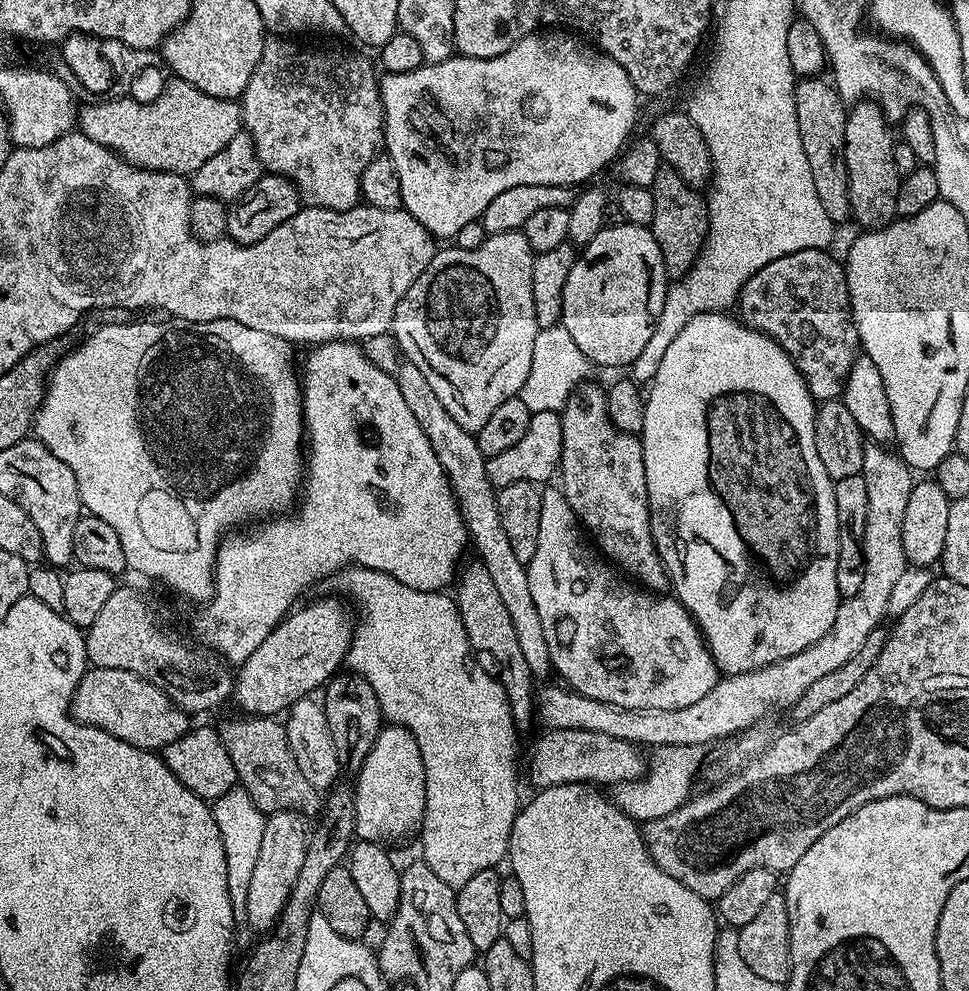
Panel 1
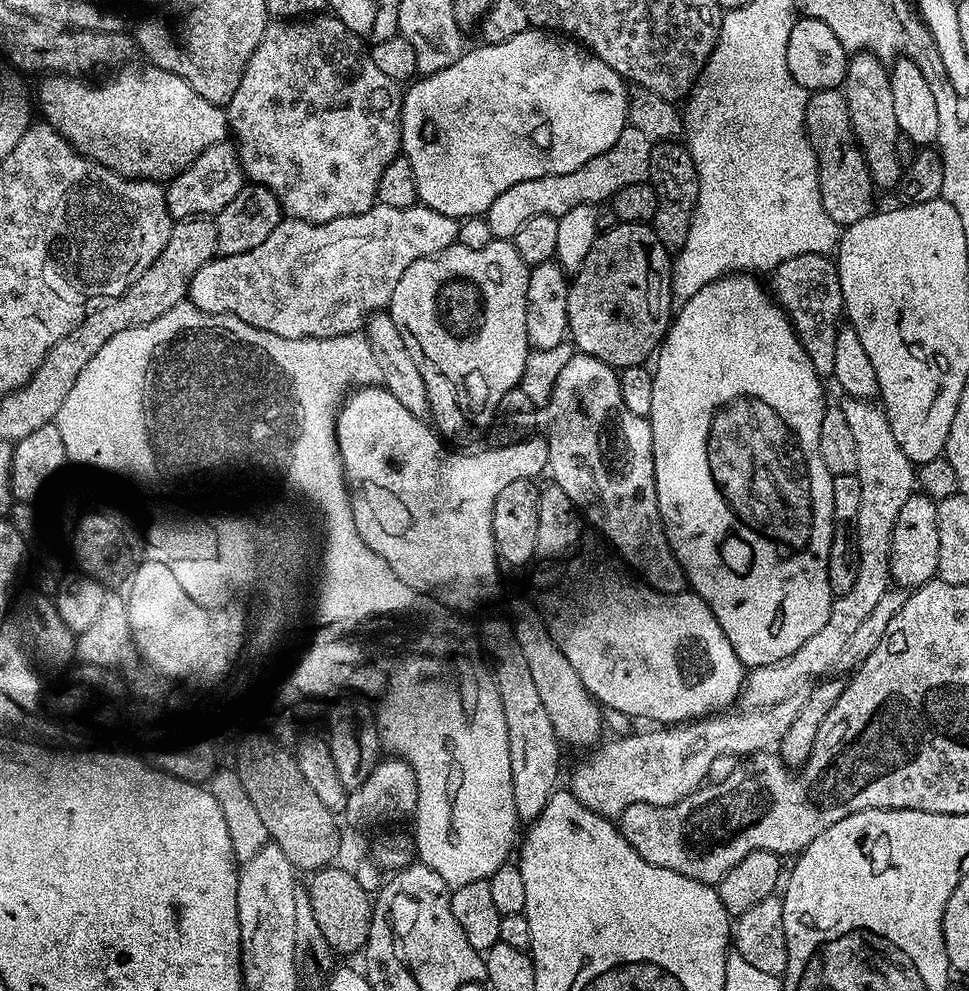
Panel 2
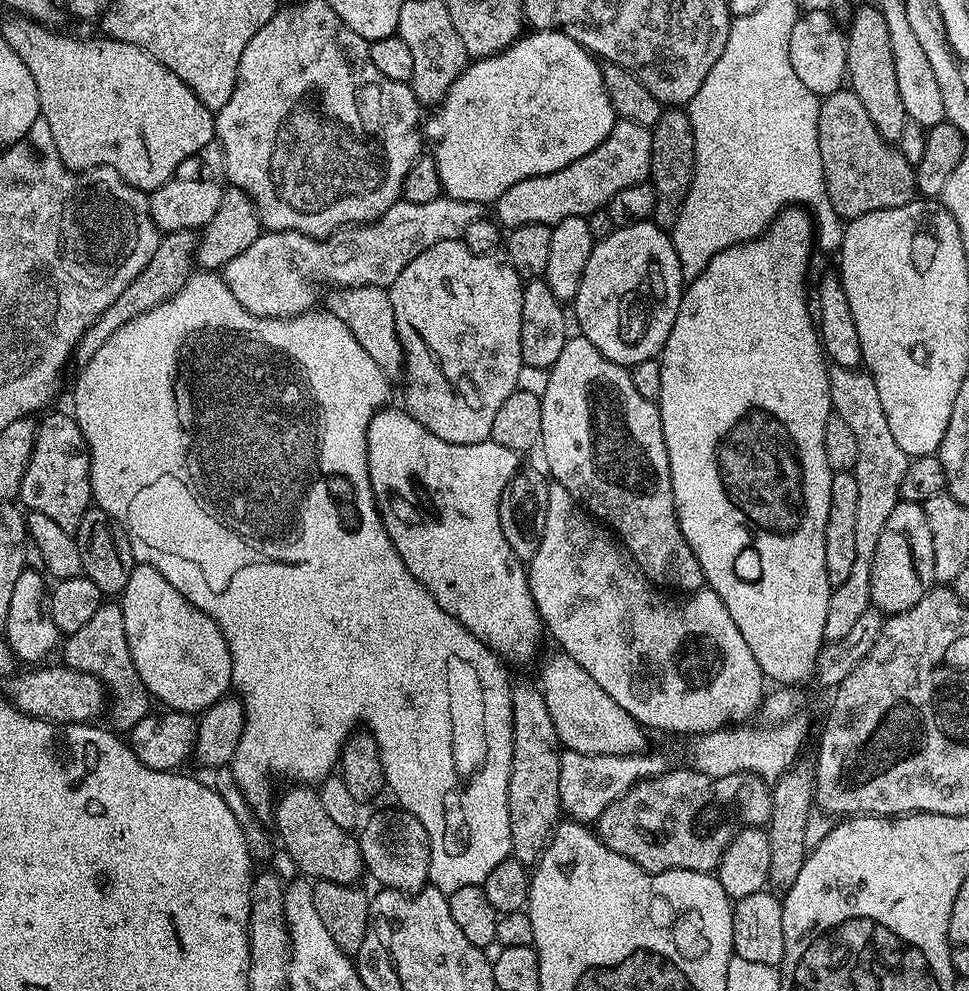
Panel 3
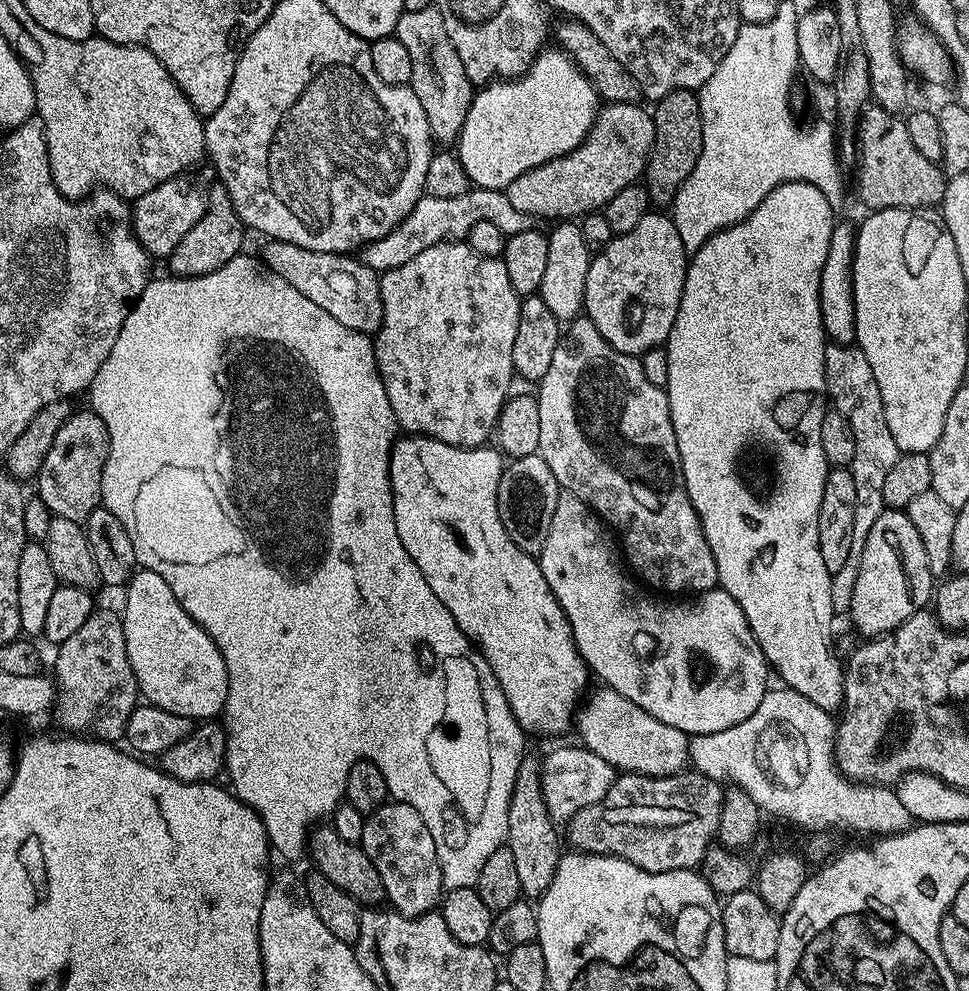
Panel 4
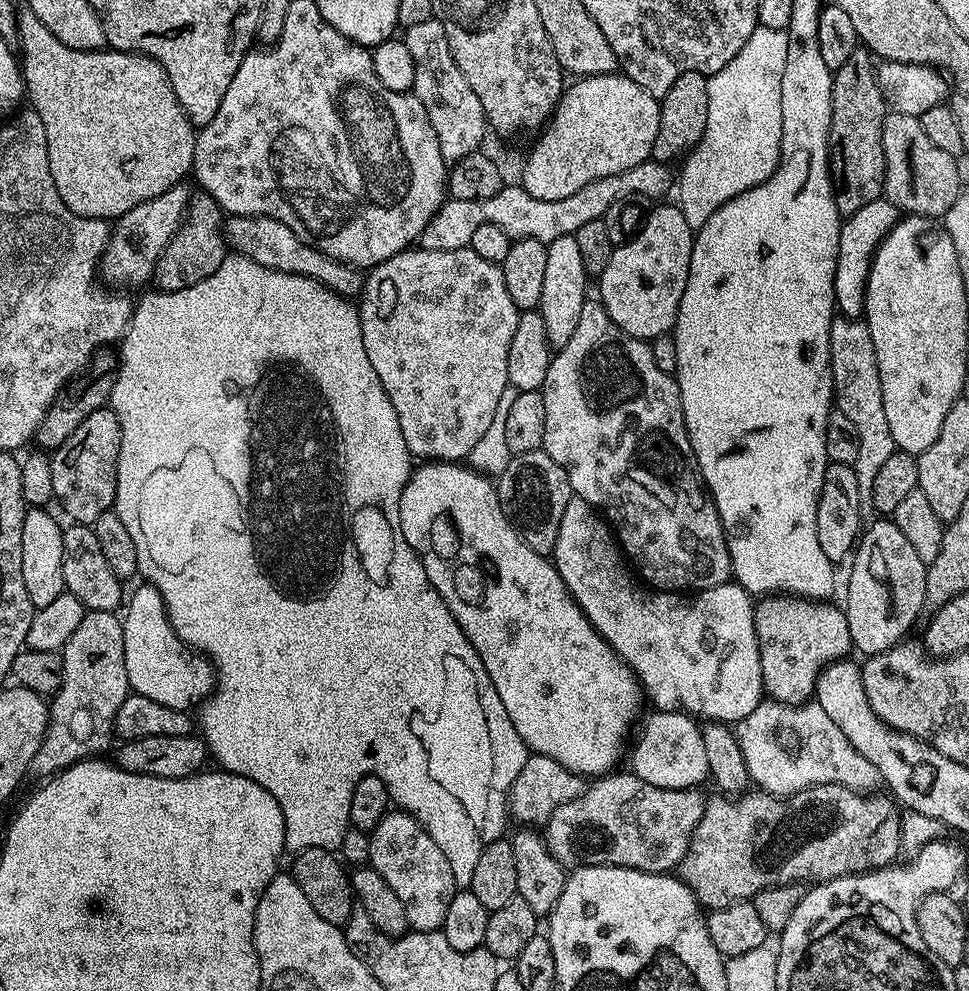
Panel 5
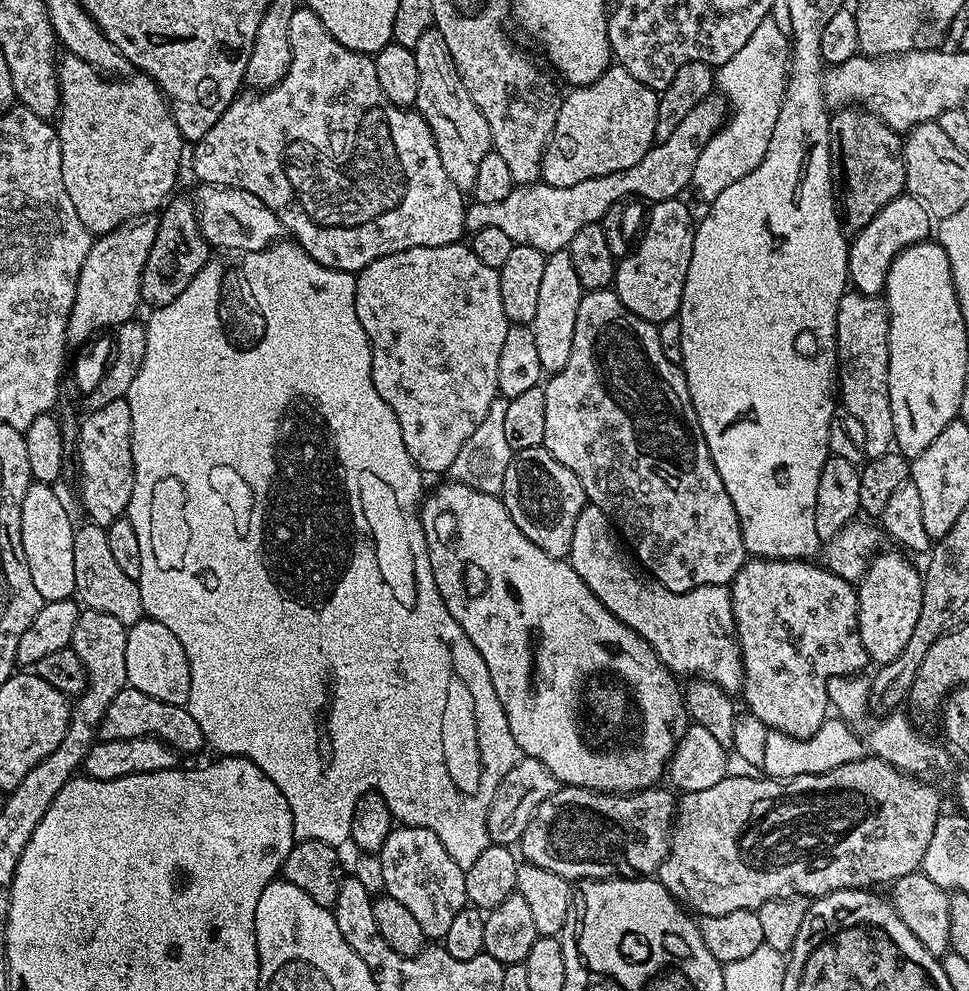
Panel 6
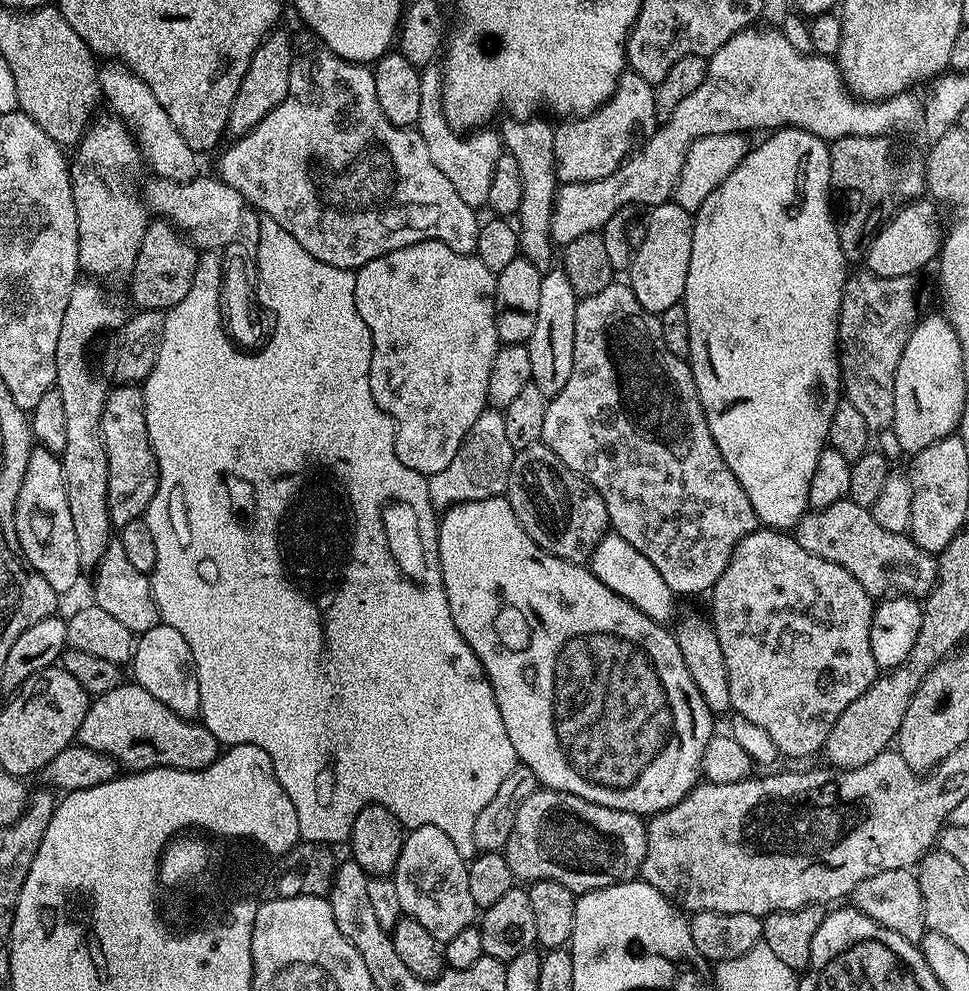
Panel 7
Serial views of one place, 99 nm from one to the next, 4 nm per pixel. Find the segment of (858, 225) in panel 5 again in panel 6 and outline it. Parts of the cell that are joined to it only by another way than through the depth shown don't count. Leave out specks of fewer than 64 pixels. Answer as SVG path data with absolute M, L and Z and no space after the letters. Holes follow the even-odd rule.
M901 194L886 202L886 206L882 206L882 210L870 218L868 225L851 237L848 246L848 279L851 287L863 296L880 296L894 258L898 258L902 250L929 239L933 232L933 217L916 197Z

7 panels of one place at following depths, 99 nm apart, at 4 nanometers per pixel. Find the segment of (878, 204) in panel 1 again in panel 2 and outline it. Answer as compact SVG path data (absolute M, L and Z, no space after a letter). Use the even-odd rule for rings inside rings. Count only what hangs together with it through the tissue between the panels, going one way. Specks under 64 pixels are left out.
M875 51L851 53L848 69L844 75L842 91L850 114L854 143L864 155L868 173L877 189L895 189L902 175L898 158L898 138L901 136L897 117L894 114L893 91L889 65Z

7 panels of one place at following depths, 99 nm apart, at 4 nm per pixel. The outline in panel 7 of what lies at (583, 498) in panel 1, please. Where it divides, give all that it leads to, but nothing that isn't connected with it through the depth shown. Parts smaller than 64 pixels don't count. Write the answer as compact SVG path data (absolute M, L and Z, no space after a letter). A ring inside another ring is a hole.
M613 282L606 286L606 290L598 290L598 294L590 294L577 303L574 314L574 366L570 366L570 378L566 381L566 386L562 386L562 390L558 390L558 394L548 400L546 418L542 418L540 438L555 456L562 458L562 462L570 466L570 470L574 470L583 480L590 482L594 490L598 490L602 502L606 502L611 531L626 538L626 542L630 542L630 546L634 546L638 554L646 554L646 558L650 558L654 570L662 574L666 586L670 586L673 594L707 593L722 574L722 570L726 570L736 543L758 526L750 498L746 498L738 478L734 478L730 466L726 466L714 442L714 434L710 434L710 426L706 422L706 414L702 410L702 402L698 398L698 390L692 377L692 365L685 357L670 354L662 338L659 315L647 312L638 302L638 298L634 298L627 283Z

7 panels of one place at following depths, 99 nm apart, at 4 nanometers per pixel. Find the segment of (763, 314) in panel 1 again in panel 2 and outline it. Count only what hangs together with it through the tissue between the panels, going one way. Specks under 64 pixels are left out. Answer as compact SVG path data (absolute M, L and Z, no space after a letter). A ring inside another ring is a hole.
M798 254L798 258L790 258L773 268L770 273L770 292L777 304L788 313L788 319L792 321L792 328L796 336L802 342L814 370L822 378L832 376L834 370L834 348L836 346L836 334L838 323L836 319L844 316L844 299L842 298L842 286L838 278L836 261L831 255L822 254Z

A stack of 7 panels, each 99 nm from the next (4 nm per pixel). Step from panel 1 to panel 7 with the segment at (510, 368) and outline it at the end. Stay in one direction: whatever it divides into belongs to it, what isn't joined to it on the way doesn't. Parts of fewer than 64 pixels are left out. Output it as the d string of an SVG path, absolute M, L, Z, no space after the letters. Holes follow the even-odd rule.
M423 240L410 246L402 246L398 250L390 250L370 262L366 262L361 268L355 269L356 285L354 286L354 298L356 299L356 315L366 322L372 339L372 357L370 358L370 394L376 405L381 408L392 420L396 431L394 438L394 450L398 454L398 462L402 466L410 466L410 470L420 473L427 478L445 470L454 454L462 444L464 436L470 430L475 420L486 411L488 404L488 382L490 380L490 366L494 362L494 354L498 347L496 339L496 273L486 270L482 262L475 254L450 250L437 240Z

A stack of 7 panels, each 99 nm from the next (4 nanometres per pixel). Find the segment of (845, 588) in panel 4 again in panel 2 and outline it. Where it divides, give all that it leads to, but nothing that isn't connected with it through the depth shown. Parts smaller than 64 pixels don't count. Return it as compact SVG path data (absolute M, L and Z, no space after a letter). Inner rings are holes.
M848 398L845 401L839 407L842 414L846 414L846 423L850 425L854 442L858 446L858 466L855 476L862 486L862 503L858 505L858 526L856 527L858 579L847 594L833 599L830 606L830 618L826 618L826 626L822 626L822 630L818 630L818 634L814 634L814 638L802 642L802 646L798 646L798 650L794 650L794 654L790 654L790 658L782 658L782 662L758 666L745 675L744 688L740 691L738 701L739 707L744 710L774 706L800 690L796 688L802 687L807 680L810 680L809 682L815 681L817 678L825 677L830 668L835 669L842 658L842 650L846 650L846 646L850 646L850 638L858 631L858 625L870 615L870 610L874 610L874 605L882 599L882 594L886 594L890 587L890 542L894 538L894 522L898 522L898 513L901 512L906 498L910 498L917 487L916 472L912 461L906 458L906 454L902 454L902 446L898 446L898 442L894 442L894 430L890 430L890 422L886 418L883 407L876 402L855 398Z

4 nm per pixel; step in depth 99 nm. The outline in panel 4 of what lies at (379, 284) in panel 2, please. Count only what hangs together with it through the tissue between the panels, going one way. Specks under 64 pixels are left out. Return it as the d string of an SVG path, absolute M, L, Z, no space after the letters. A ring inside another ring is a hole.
M473 186L466 194L458 194L458 198L434 198L425 194L416 203L414 210L410 210L408 217L398 226L394 226L394 230L390 230L390 234L364 245L362 259L364 264L373 268L377 274L383 274L389 268L402 266L402 262L410 262L414 254L422 254L422 250L433 248L435 244L442 244L445 240L459 241L467 237L474 222L494 222L494 226L498 226L498 230L502 230L505 237L518 234L534 224L533 217L510 206L510 198L504 190Z

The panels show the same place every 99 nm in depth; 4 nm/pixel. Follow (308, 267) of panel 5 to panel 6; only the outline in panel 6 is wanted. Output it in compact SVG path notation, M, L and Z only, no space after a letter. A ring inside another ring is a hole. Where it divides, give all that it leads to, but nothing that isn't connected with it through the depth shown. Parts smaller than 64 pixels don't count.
M200 184L197 189L194 203L198 226L213 249L229 248L239 254L261 252L285 235L286 229L278 217L254 194L240 188L223 188L221 184Z

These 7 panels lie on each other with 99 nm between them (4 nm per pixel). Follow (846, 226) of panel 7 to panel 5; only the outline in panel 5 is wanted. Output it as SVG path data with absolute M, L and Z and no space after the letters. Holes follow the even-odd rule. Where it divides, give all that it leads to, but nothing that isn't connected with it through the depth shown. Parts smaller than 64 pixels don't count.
M858 46L846 62L832 73L832 121L828 135L828 163L832 178L832 191L836 194L836 209L841 217L862 210L866 202L881 199L884 190L884 151L882 150L882 126L886 115L886 101L880 83L876 80L873 57L867 48Z

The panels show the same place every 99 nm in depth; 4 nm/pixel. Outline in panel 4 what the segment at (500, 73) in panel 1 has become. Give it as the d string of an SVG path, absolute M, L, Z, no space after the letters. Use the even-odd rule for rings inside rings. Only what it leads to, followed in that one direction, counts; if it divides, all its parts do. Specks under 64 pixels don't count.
M556 46L550 48L541 51L523 76L497 79L481 87L473 95L466 122L460 131L458 155L475 187L507 190L510 182L526 174L526 170L534 170L547 160L565 156L588 137L598 111L598 97L594 86L565 52Z

